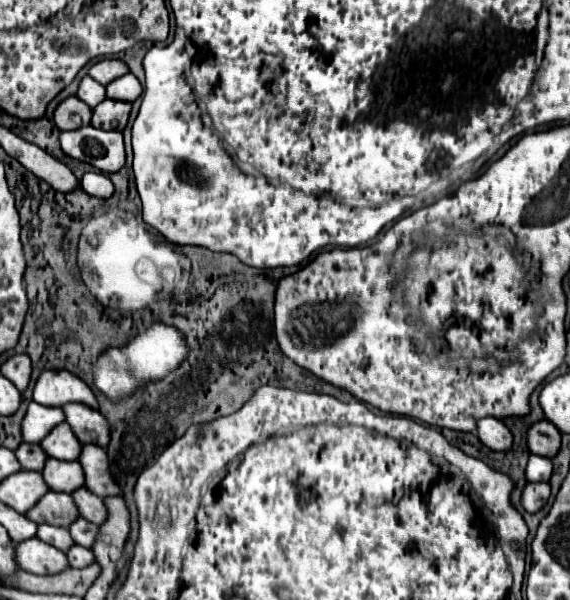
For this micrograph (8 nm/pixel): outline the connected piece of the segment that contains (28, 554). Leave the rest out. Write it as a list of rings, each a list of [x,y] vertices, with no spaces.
[[[29,538],[17,544],[17,564],[21,570],[41,576],[63,572],[69,568],[67,554],[39,538]]]

